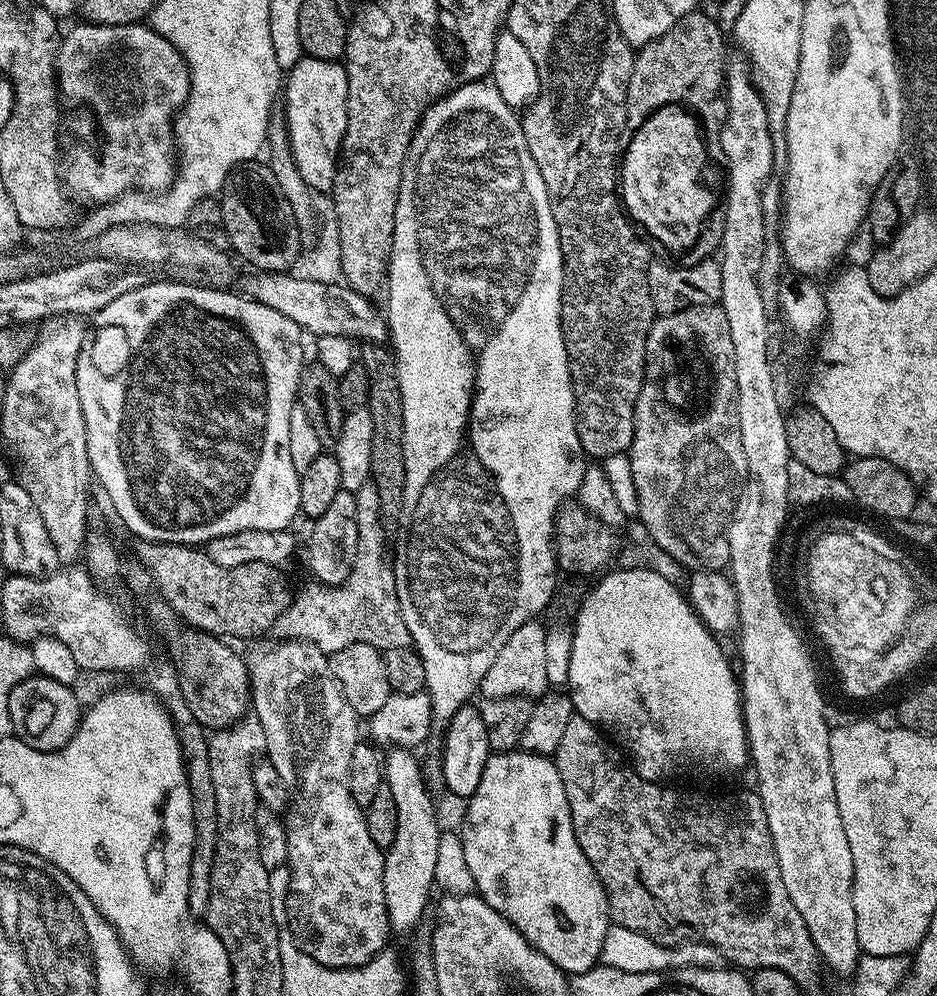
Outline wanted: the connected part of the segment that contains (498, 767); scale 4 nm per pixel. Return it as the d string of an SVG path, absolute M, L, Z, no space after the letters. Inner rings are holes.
M523 750L497 752L489 755L486 770L482 770L482 778L478 782L478 790L474 790L474 794L467 797L466 804L468 804L468 809L464 812L464 832L459 833L459 838L466 850L466 866L470 866L470 874L474 874L475 891L478 895L495 912L502 914L502 918L506 918L506 922L510 922L518 929L526 938L526 942L530 942L530 946L534 946L539 952L546 954L546 958L550 958L550 962L554 962L556 968L561 968L566 974L585 972L595 968L600 959L602 938L606 938L606 930L610 923L608 899L598 874L594 874L594 866L590 866L586 854L582 854L582 846L578 846L578 838L574 838L570 806L566 798L566 790L562 786L562 774L558 774L555 759Z

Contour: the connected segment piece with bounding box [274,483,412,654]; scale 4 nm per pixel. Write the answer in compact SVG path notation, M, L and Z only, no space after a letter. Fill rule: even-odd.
M368 483L362 486L362 490L356 493L357 520L358 520L358 548L357 557L354 558L353 569L344 584L336 587L309 582L304 589L297 591L292 598L292 605L288 607L276 620L275 635L290 640L305 640L325 654L331 654L338 650L346 650L346 646L354 646L358 642L366 642L366 646L379 648L381 652L394 650L395 648L412 647L410 630L406 630L406 622L402 622L402 614L396 597L396 575L392 569L394 560L390 555L390 536L384 533L385 521L382 519L378 490Z

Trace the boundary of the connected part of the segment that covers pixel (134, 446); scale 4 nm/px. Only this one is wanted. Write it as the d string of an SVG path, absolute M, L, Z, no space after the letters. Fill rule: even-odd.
M153 282L141 289L131 290L120 298L110 302L101 312L93 315L90 320L90 331L87 333L84 349L78 358L78 402L82 402L82 414L86 422L86 450L88 451L88 461L92 467L92 475L104 487L104 492L108 495L110 503L116 507L116 516L136 535L140 540L151 540L153 544L190 544L193 546L207 545L209 540L222 538L226 534L238 534L238 530L282 530L291 525L291 520L298 516L300 512L300 473L294 470L294 462L290 459L290 410L298 402L300 391L300 372L304 369L306 357L304 348L300 345L302 329L286 318L285 314L280 314L277 310L270 309L269 306L259 304L247 295L235 296L232 292L223 292L223 287L199 288L196 284L160 284Z

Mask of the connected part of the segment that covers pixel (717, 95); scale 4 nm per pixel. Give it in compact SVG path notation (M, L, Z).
M697 10L678 18L666 34L639 49L628 83L628 124L637 128L648 111L656 108L656 104L664 104L664 100L684 100L684 104L692 104L692 108L700 112L704 124L712 128L712 146L719 148L720 131L728 113L724 101L726 55L723 35L725 33L713 17L711 20L703 10Z

